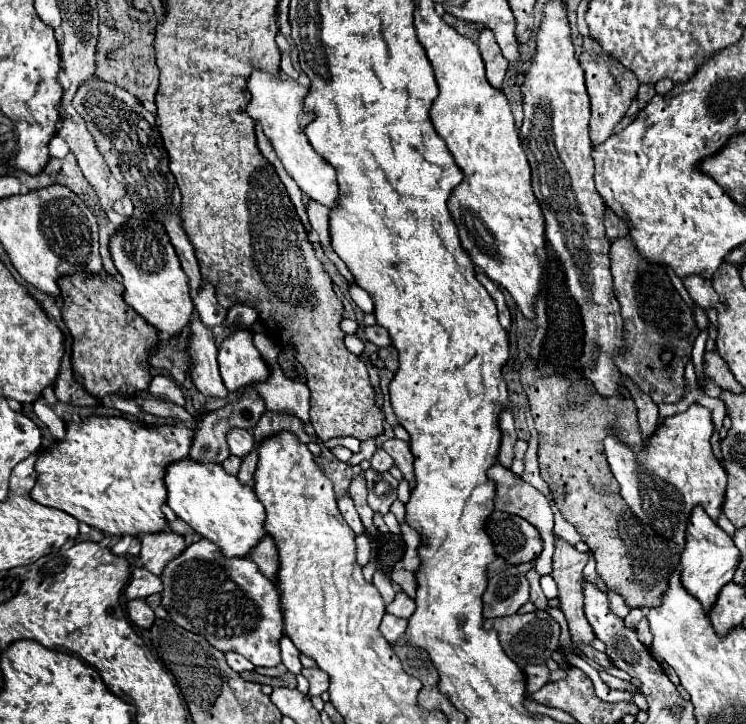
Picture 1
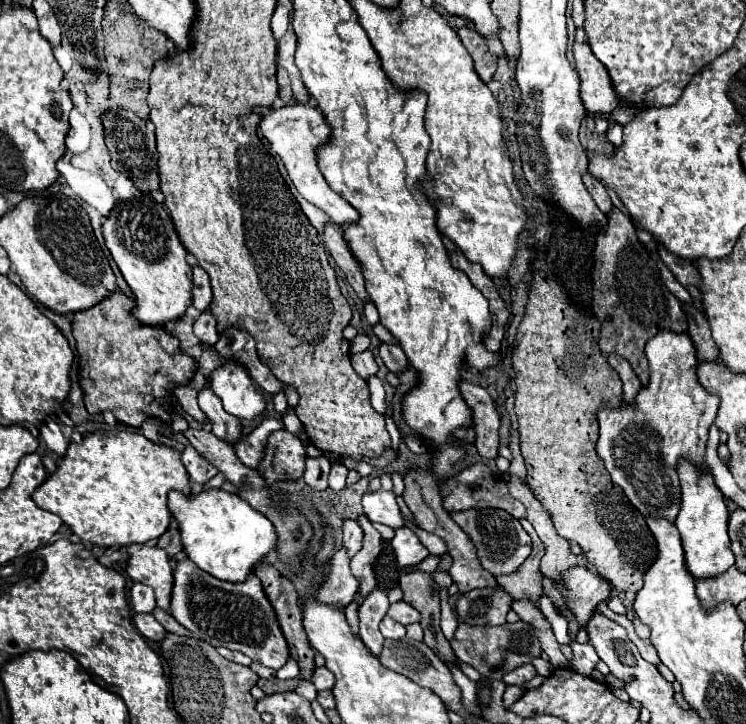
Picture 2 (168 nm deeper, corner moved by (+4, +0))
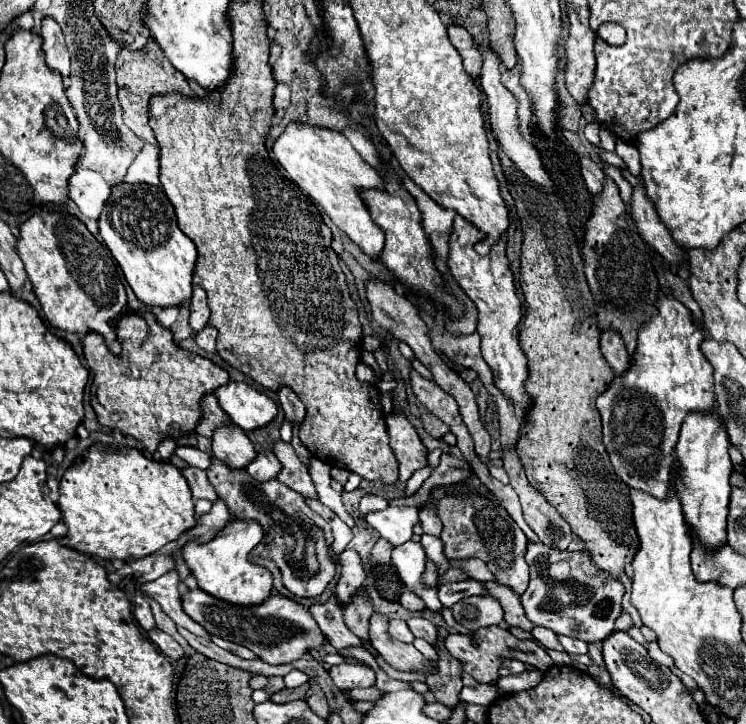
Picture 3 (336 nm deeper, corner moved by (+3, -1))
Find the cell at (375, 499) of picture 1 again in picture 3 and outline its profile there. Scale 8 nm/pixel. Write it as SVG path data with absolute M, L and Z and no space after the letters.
M387 506L385 510L365 514L365 520L389 540L393 546L399 546L413 536L413 526L419 522L419 510L409 506Z

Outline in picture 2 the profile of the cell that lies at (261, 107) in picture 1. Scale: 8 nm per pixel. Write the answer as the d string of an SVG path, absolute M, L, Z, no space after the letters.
M290 101L290 105L284 105L282 109L256 109L262 115L260 131L270 141L272 149L278 153L278 157L284 161L284 167L298 189L298 193L308 199L312 205L320 207L334 225L350 225L358 221L358 211L344 201L338 193L334 193L328 183L324 181L324 175L320 173L316 165L316 149L330 139L330 125L326 123L324 115L312 107L312 105L300 105L296 101Z

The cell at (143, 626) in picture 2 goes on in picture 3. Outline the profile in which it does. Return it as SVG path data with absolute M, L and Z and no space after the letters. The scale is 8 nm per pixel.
M159 628L149 630L147 636L149 636L149 640L151 640L165 656L169 656L169 658L173 658L173 660L177 660L177 658L181 658L181 656L185 654L183 648L181 648L169 634L165 634L165 632L159 630Z

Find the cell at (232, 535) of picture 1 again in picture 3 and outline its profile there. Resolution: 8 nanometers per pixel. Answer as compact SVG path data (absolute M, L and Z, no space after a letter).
M231 518L223 528L215 532L209 542L199 542L199 538L191 538L183 546L183 558L189 570L197 576L197 584L201 590L223 598L225 602L235 602L241 606L251 606L263 602L273 588L273 574L255 562L249 560L251 550L263 540L263 526L257 520L241 520Z

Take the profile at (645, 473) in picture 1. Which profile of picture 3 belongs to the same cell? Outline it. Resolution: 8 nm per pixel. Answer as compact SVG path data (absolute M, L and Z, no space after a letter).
M663 296L659 300L659 314L639 330L637 354L631 360L631 368L625 376L615 376L607 392L597 398L597 408L603 418L603 444L611 458L615 474L631 488L643 490L659 500L665 500L671 492L673 450L679 438L681 424L691 410L709 412L717 406L713 388L713 370L701 352L705 332L695 328L691 312L675 298Z

